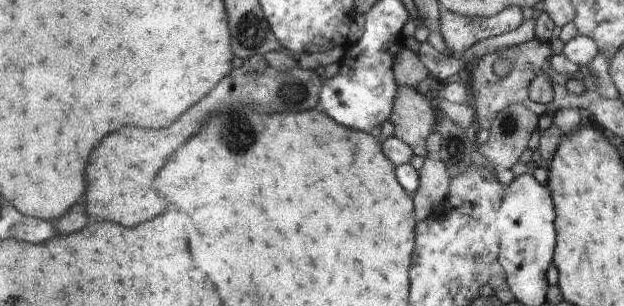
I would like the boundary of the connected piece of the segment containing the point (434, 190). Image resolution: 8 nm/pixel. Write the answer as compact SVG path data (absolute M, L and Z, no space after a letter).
M437 156L425 157L418 175L420 185L413 193L413 204L417 220L425 220L432 214L435 204L442 203L449 194L448 182L451 178L446 164Z

